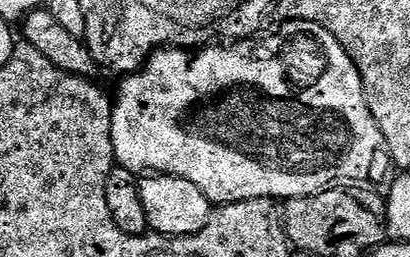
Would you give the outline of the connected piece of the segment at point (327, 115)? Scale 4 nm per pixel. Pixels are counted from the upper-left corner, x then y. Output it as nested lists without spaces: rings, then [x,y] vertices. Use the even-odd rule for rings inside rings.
[[[285,21],[275,33],[276,37],[268,37],[265,41],[240,39],[235,43],[228,43],[232,45],[212,45],[209,49],[200,47],[195,51],[175,47],[157,49],[144,64],[144,68],[137,73],[127,74],[121,80],[124,82],[121,83],[120,90],[114,93],[112,142],[116,165],[137,175],[147,171],[152,175],[186,179],[194,183],[194,187],[198,187],[198,191],[202,191],[202,195],[206,195],[206,199],[216,207],[263,197],[273,199],[310,197],[313,193],[319,193],[320,190],[335,186],[337,183],[376,183],[372,181],[384,180],[387,182],[394,173],[390,147],[374,115],[370,115],[370,107],[364,94],[364,81],[360,77],[360,72],[356,70],[352,56],[345,51],[342,43],[338,43],[338,39],[334,39],[334,35],[330,35],[330,31],[326,31],[326,27],[313,21]]]

